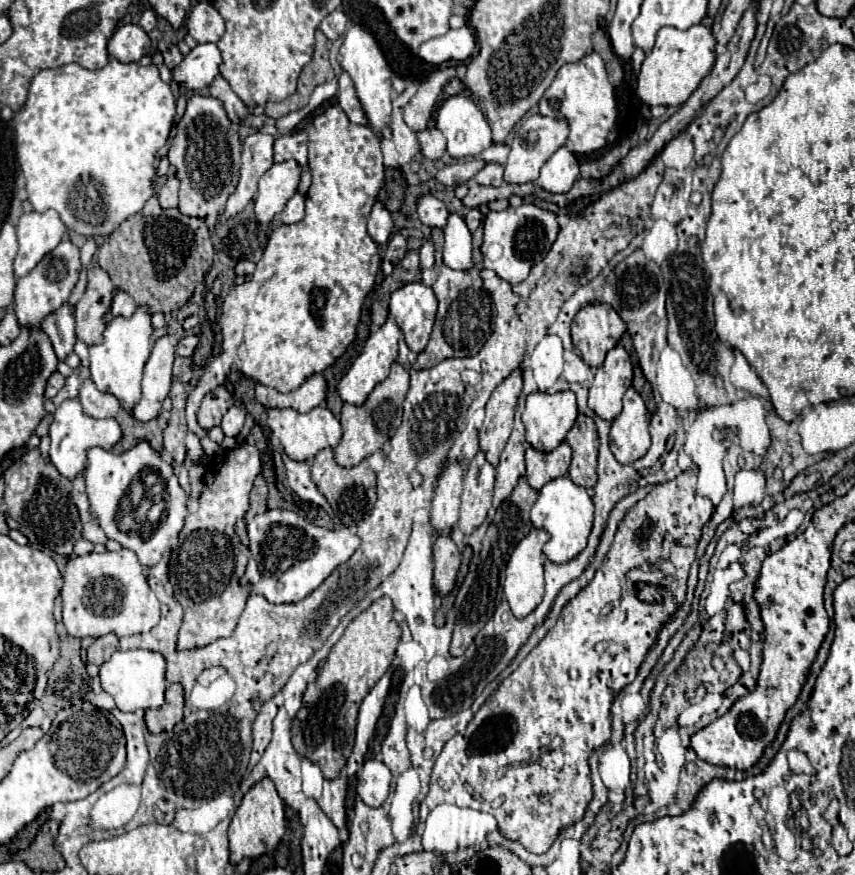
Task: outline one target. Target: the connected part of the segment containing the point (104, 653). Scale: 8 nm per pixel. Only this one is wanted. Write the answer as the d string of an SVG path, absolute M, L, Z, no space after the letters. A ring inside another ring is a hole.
M106 634L106 636L100 636L100 638L96 638L92 644L90 644L90 648L86 650L88 652L88 658L86 658L86 662L92 662L92 664L104 664L110 656L112 656L112 652L114 650L118 650L118 636L116 634Z

